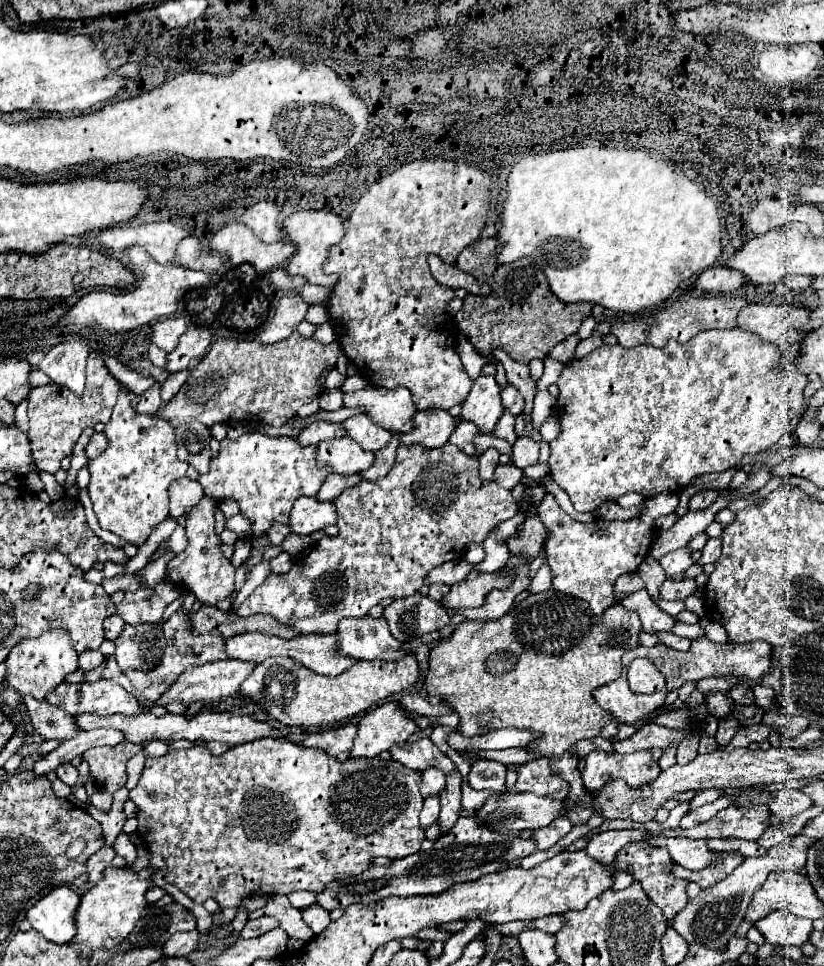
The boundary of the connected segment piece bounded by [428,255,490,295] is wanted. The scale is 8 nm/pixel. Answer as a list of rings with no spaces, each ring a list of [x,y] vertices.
[[[430,255],[428,263],[430,263],[432,277],[440,285],[446,285],[446,287],[452,287],[452,289],[462,287],[462,289],[466,289],[466,291],[470,291],[474,295],[490,295],[490,287],[486,283],[480,283],[476,277],[460,271],[456,265],[448,265],[436,255]]]

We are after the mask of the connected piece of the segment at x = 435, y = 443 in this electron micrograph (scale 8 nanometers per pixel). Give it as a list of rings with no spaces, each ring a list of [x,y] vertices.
[[[430,409],[414,415],[414,431],[402,435],[402,445],[422,443],[426,447],[442,447],[462,417],[452,417],[448,411]]]

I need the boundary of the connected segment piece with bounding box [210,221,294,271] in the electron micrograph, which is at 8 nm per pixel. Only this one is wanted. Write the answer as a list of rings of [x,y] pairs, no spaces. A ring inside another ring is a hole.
[[[238,221],[212,233],[210,251],[224,255],[232,265],[250,263],[256,271],[270,271],[294,255],[294,245],[288,241],[264,243]]]

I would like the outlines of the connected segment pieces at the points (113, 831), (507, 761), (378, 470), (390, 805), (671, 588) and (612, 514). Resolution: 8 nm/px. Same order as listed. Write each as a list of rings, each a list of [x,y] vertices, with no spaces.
[[[124,787],[124,789],[118,789],[114,793],[114,801],[112,801],[112,807],[108,811],[100,811],[92,803],[82,803],[82,801],[76,801],[76,807],[90,813],[102,825],[104,835],[106,835],[106,843],[112,843],[122,833],[122,825],[126,821],[126,815],[124,815],[126,801],[128,801],[128,789]]]
[[[510,748],[505,750],[482,750],[479,751],[480,758],[487,758],[498,761],[504,765],[524,764],[535,759],[534,755],[529,755],[525,750]]]
[[[394,435],[394,439],[382,449],[382,451],[376,451],[376,461],[370,469],[366,469],[362,473],[364,479],[380,479],[384,475],[388,475],[388,471],[392,469],[394,465],[394,459],[396,459],[396,449],[400,445],[400,435]]]
[[[256,739],[250,743],[236,745],[228,749],[224,755],[214,757],[206,747],[192,747],[192,749],[174,749],[162,757],[148,757],[146,767],[142,771],[142,777],[138,785],[130,791],[130,799],[138,807],[138,835],[144,839],[148,851],[160,853],[166,863],[166,881],[176,885],[180,891],[184,891],[192,901],[204,903],[208,897],[214,897],[220,905],[220,909],[226,907],[238,907],[240,901],[246,895],[252,893],[270,893],[270,895],[288,895],[298,889],[306,889],[312,893],[322,891],[334,875],[358,875],[362,873],[374,857],[388,857],[388,859],[400,859],[410,853],[416,853],[420,849],[420,843],[426,839],[424,827],[418,821],[420,809],[422,809],[422,795],[420,795],[420,771],[410,771],[402,767],[402,763],[394,761],[382,761],[378,757],[374,759],[346,759],[338,761],[324,751],[308,749],[296,743],[290,743],[286,739]]]
[[[666,579],[664,585],[662,585],[662,589],[660,589],[660,597],[662,599],[668,599],[668,601],[672,601],[672,599],[682,599],[684,601],[696,589],[698,589],[698,585],[696,585],[694,579],[682,579],[682,581]]]
[[[608,501],[604,503],[598,511],[594,511],[596,517],[602,517],[602,519],[630,519],[630,517],[636,517],[640,511],[642,511],[644,505],[638,505],[638,507],[630,507],[630,509],[622,509],[618,503],[614,501]]]

